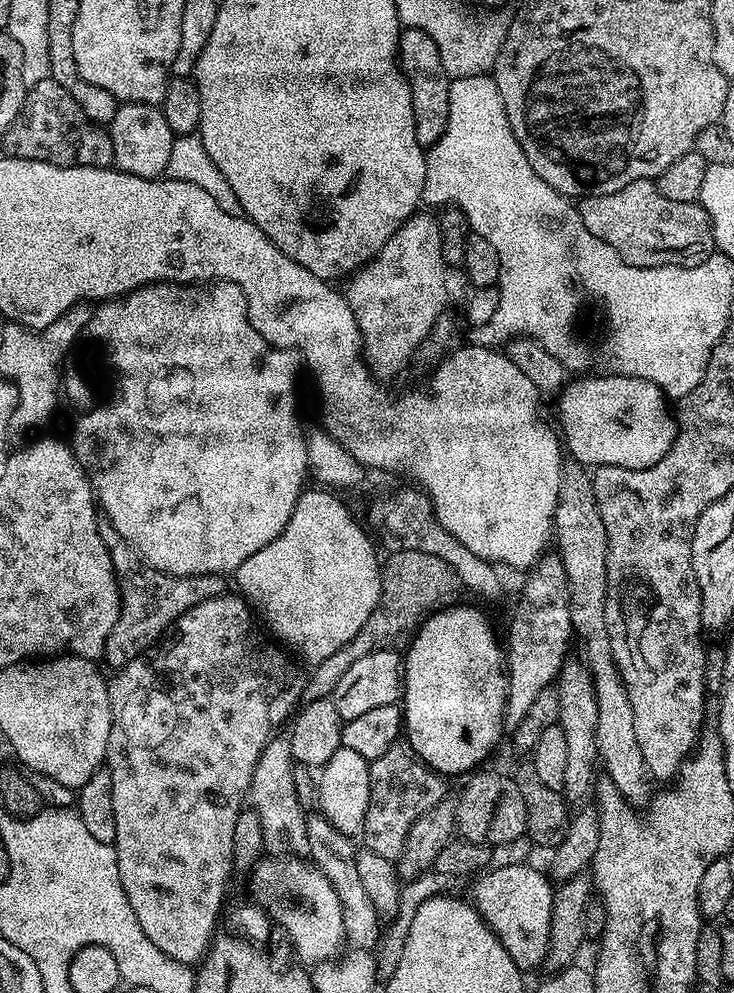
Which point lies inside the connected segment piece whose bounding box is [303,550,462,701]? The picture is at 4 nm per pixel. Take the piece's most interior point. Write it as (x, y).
(413, 584)

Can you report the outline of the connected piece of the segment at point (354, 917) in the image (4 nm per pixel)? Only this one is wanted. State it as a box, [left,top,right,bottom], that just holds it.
[307,814,382,949]

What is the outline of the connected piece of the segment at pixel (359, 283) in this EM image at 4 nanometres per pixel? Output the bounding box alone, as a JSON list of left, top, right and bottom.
[346,210,449,378]

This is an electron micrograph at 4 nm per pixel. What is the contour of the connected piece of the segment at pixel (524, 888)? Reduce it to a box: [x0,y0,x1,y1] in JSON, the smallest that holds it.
[470,862,554,974]

